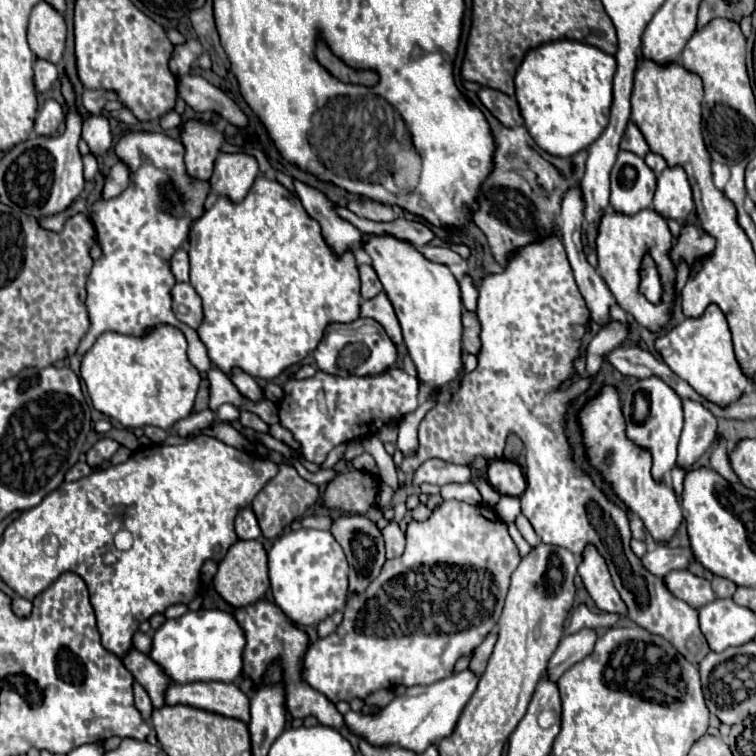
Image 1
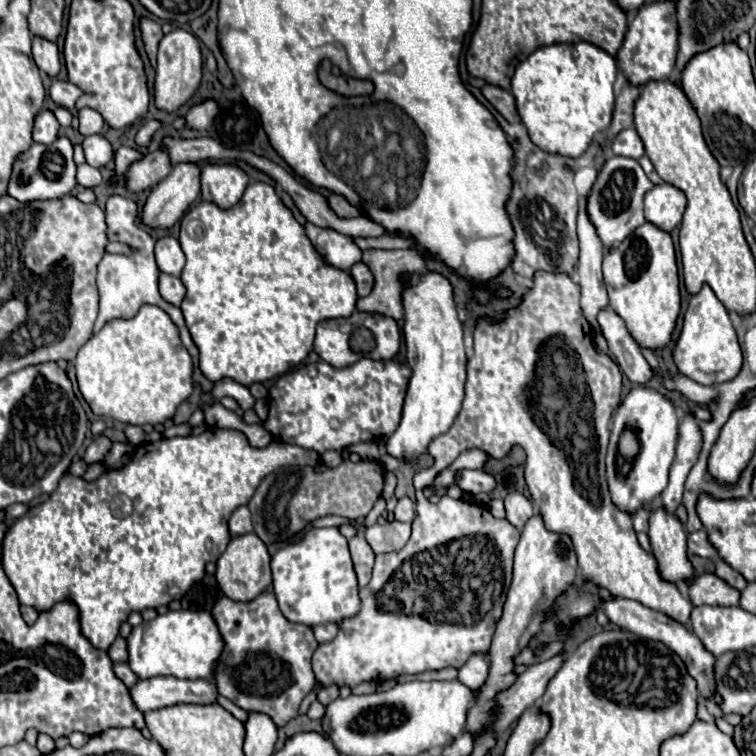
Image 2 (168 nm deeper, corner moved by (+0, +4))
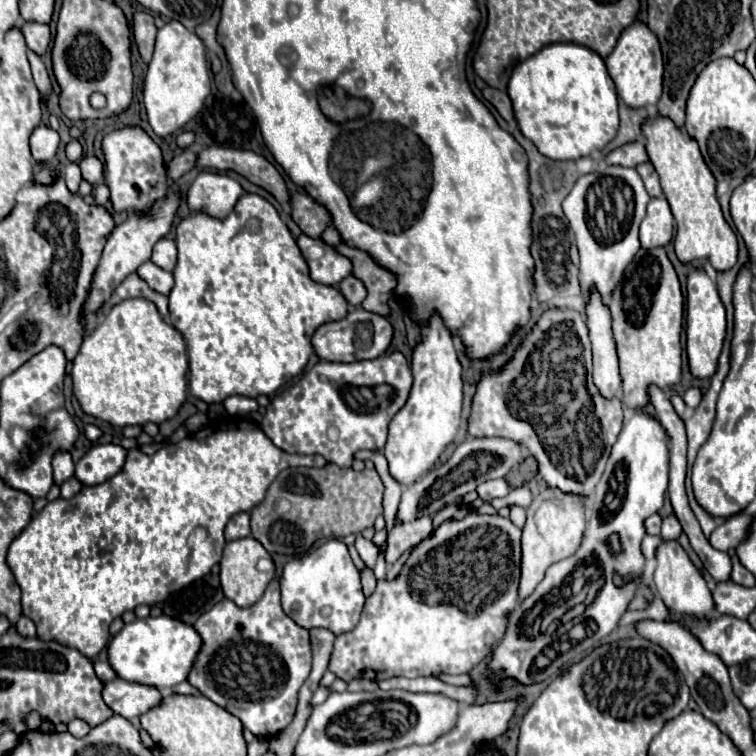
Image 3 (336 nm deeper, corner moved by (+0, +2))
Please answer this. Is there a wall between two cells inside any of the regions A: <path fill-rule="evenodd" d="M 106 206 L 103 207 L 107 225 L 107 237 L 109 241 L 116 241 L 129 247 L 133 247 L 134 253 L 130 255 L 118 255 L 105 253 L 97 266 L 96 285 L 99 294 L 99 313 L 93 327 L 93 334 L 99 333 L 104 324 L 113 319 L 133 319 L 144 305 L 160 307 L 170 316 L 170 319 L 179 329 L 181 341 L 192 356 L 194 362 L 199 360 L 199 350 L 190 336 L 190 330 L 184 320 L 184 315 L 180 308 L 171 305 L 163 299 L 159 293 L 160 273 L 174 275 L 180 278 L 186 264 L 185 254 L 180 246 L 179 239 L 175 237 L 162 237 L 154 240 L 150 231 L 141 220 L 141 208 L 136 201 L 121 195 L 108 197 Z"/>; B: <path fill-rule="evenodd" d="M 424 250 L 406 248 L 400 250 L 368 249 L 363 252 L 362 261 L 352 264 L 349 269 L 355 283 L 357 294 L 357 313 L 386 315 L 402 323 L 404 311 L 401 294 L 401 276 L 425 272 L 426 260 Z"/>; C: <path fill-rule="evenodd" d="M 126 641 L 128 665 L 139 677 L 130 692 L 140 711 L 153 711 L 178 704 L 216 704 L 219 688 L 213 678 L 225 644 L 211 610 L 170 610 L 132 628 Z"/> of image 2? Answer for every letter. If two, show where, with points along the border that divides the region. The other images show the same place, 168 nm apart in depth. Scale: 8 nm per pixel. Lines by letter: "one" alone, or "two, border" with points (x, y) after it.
A: two, border (156, 241), (153, 249), (155, 263), (161, 272)
B: two, border (362, 262), (371, 270), (374, 281), (369, 293), (359, 297)
C: two, border (212, 678), (184, 679), (170, 675), (156, 675), (139, 680)

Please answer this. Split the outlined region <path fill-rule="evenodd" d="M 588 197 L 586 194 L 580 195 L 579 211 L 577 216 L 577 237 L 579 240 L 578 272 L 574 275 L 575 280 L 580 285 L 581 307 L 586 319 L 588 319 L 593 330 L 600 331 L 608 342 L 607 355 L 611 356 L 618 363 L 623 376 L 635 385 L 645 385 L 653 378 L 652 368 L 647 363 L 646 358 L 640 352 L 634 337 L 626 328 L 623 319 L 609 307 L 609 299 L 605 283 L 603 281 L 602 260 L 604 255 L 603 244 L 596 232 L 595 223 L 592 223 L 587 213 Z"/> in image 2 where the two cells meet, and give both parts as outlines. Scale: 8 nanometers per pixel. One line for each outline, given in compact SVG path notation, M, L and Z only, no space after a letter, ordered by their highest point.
M580 195L577 216L577 237L579 240L578 272L574 275L580 285L581 307L586 319L593 330L599 331L597 326L597 311L609 307L609 299L603 281L602 260L603 244L587 213L588 197Z
M604 307L597 311L596 321L599 331L608 342L607 355L616 360L623 376L633 385L645 385L654 379L651 366L620 315L611 307Z

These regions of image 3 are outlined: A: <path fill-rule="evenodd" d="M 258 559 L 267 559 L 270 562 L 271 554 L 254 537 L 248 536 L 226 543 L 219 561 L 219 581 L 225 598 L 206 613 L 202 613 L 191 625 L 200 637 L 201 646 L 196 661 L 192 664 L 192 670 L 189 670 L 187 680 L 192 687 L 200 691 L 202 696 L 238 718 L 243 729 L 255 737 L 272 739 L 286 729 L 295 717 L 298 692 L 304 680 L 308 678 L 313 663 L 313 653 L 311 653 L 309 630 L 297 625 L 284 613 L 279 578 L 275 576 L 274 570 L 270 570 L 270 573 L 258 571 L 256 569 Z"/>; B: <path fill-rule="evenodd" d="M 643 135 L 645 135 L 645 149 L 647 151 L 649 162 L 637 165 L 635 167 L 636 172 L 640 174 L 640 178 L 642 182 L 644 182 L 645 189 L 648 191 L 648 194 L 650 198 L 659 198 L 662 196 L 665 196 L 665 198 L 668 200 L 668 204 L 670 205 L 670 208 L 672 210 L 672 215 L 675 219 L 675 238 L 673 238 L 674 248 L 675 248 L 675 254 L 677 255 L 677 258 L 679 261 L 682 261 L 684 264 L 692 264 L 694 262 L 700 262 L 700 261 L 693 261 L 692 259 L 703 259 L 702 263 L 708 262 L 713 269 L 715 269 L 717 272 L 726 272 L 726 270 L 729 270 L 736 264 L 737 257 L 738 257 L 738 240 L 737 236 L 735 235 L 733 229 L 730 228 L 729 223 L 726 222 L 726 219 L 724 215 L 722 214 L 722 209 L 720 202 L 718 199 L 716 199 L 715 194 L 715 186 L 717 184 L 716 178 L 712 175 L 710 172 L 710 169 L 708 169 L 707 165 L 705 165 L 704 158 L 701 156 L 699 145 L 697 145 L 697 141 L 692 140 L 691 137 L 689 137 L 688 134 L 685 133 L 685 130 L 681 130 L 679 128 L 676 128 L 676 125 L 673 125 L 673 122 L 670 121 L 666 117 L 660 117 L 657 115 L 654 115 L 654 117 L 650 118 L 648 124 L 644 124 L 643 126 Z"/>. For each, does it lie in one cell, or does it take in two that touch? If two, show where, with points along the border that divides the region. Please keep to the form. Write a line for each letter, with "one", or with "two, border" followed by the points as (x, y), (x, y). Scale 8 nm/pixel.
A: two, border (275, 576), (267, 585), (263, 595), (249, 606), (239, 606), (229, 598), (225, 598)
B: two, border (648, 162), (658, 175), (664, 195)

